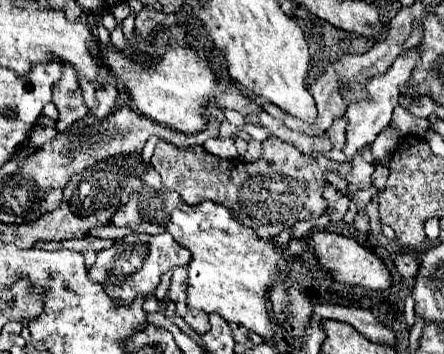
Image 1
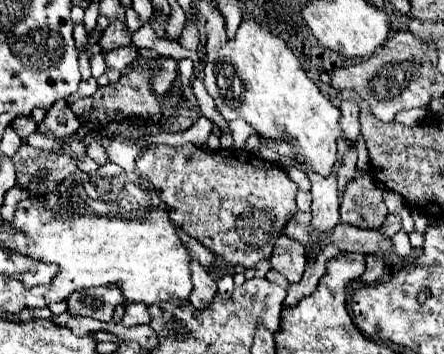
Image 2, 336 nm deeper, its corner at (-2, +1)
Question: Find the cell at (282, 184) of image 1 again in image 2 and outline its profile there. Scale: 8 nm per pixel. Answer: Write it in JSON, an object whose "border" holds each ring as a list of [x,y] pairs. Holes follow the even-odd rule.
{"border":[[[151,143],[137,157],[137,169],[153,183],[159,197],[169,205],[173,213],[173,221],[179,225],[177,215],[185,217],[187,223],[181,225],[181,229],[189,237],[209,247],[213,253],[221,255],[231,265],[253,267],[259,259],[271,257],[273,241],[277,241],[277,237],[283,235],[283,229],[291,219],[291,213],[295,213],[297,209],[295,195],[299,191],[299,185],[291,181],[281,167],[269,165],[267,161],[255,157],[249,151],[235,151],[235,149],[213,151],[213,149],[197,147],[193,143],[181,147]]]}

